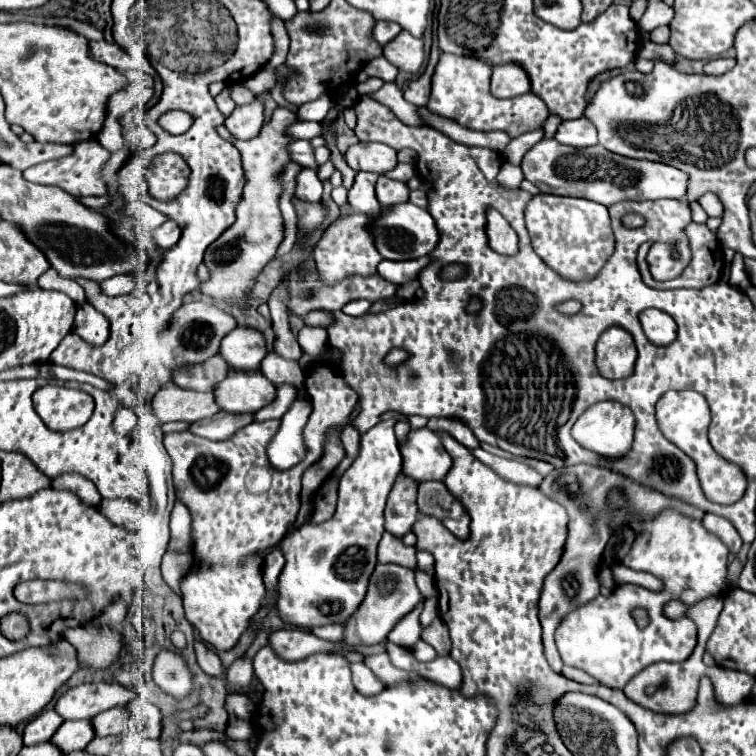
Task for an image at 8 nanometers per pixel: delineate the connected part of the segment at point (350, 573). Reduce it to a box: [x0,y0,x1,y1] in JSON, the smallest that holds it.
[260,419,402,629]

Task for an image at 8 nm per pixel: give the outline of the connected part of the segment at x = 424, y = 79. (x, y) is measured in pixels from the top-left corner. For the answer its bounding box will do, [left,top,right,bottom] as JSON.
[404,65,432,105]

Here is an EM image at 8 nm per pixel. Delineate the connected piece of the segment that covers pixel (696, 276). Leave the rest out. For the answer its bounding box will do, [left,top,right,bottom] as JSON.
[638,223,724,289]

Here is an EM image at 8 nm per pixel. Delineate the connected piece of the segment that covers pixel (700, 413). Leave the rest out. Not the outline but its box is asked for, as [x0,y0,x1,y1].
[656,391,746,503]

